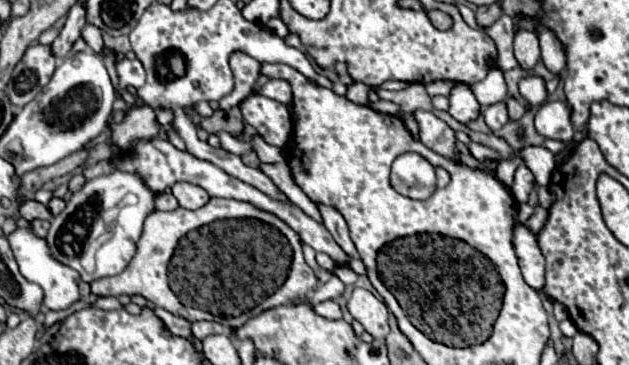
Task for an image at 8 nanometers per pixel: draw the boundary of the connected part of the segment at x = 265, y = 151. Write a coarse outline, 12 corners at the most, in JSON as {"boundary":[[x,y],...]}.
{"boundary":[[252,136],[254,152],[260,162],[282,162],[278,148]]}

